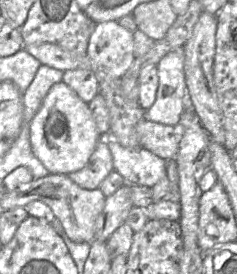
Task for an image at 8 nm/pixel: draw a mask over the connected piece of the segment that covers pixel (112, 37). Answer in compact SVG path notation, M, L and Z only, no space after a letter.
M118 21L96 23L87 56L98 77L121 78L135 60L133 32Z

